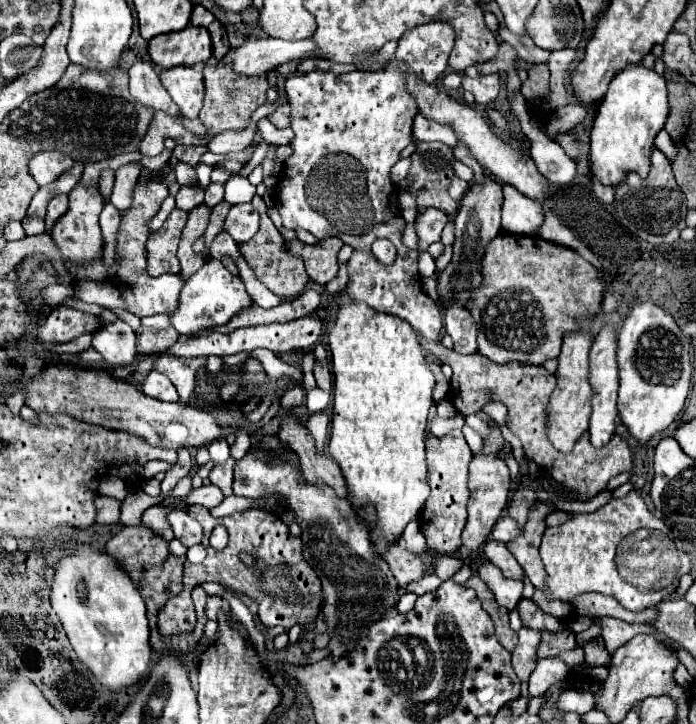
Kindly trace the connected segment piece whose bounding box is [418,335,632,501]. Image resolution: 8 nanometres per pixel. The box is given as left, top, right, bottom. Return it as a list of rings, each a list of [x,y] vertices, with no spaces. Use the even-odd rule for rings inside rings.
[[[418,335],[418,339],[420,339],[420,345],[430,355],[434,355],[440,363],[448,363],[452,367],[454,379],[450,379],[448,399],[452,401],[452,405],[456,407],[458,413],[462,413],[464,417],[470,413],[476,413],[490,399],[504,403],[508,407],[508,427],[522,441],[526,457],[536,461],[540,465],[540,469],[544,471],[544,475],[554,477],[558,483],[576,491],[582,501],[588,501],[596,493],[600,493],[606,487],[610,477],[632,469],[632,451],[626,445],[626,441],[622,441],[618,435],[614,435],[614,439],[610,441],[608,447],[594,449],[588,441],[588,433],[584,433],[576,441],[572,455],[562,455],[560,451],[556,451],[552,447],[552,443],[548,441],[546,431],[544,431],[544,423],[546,423],[544,407],[550,399],[550,393],[556,387],[556,377],[550,375],[542,365],[532,365],[532,363],[498,365],[498,363],[492,363],[490,359],[484,359],[484,355],[480,355],[480,353],[460,355],[454,349],[446,349],[440,341],[428,341],[422,335]],[[486,391],[492,391],[492,397],[488,397]]]

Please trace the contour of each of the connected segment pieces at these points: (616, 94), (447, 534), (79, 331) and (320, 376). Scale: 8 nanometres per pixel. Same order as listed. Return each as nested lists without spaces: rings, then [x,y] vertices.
[[[628,65],[618,73],[594,119],[590,131],[590,169],[592,177],[602,185],[618,187],[624,181],[628,171],[648,175],[650,171],[650,153],[654,149],[654,137],[664,129],[668,117],[668,91],[666,81],[656,71],[650,71],[642,65]]]
[[[460,429],[448,431],[444,437],[428,437],[426,439],[426,465],[428,465],[428,485],[430,497],[420,513],[420,529],[432,551],[438,553],[454,553],[462,541],[460,533],[464,523],[468,521],[466,503],[468,503],[468,463],[472,459],[472,451],[462,437]]]
[[[56,307],[48,319],[44,319],[38,327],[38,337],[42,343],[66,343],[70,339],[76,339],[84,333],[94,333],[102,325],[102,317],[82,313],[70,307]]]
[[[326,361],[314,365],[314,377],[316,377],[316,383],[318,383],[320,389],[324,389],[324,391],[332,389],[332,375],[330,375],[330,369],[328,369]]]

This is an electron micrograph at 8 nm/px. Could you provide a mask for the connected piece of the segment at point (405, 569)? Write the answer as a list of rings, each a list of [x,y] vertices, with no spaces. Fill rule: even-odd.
[[[396,543],[384,553],[384,559],[392,567],[394,577],[398,579],[400,587],[408,585],[410,581],[420,579],[426,573],[426,565],[422,563],[422,559],[410,551],[400,551]]]

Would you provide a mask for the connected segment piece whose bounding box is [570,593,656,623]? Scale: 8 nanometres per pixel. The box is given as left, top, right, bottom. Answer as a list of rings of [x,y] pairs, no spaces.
[[[600,593],[578,595],[570,605],[576,609],[578,615],[588,615],[588,617],[610,615],[610,617],[622,619],[626,623],[654,623],[656,621],[656,607],[648,607],[646,611],[634,613],[634,611],[620,607],[620,603],[616,599],[600,595]]]

